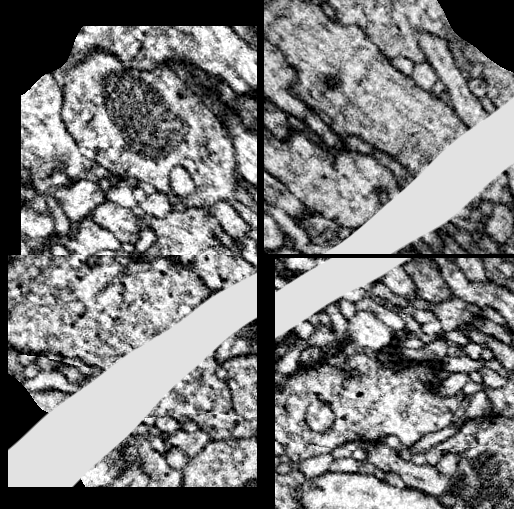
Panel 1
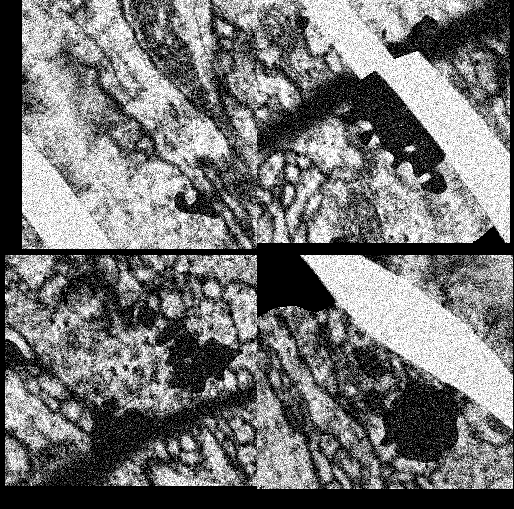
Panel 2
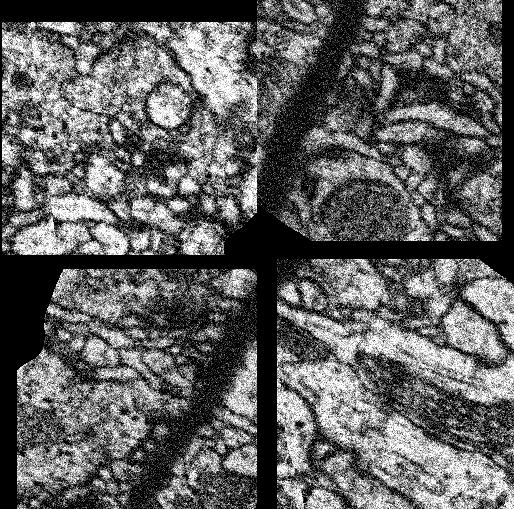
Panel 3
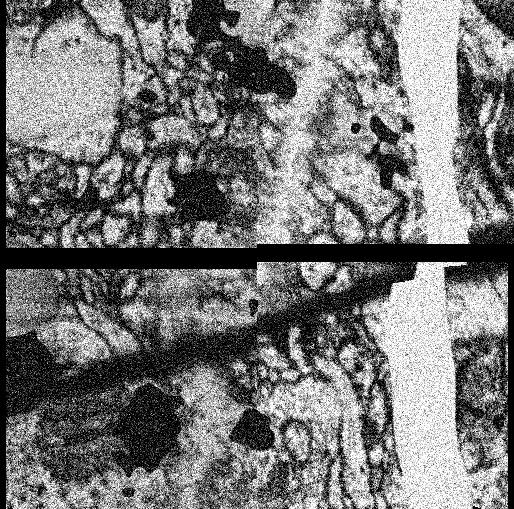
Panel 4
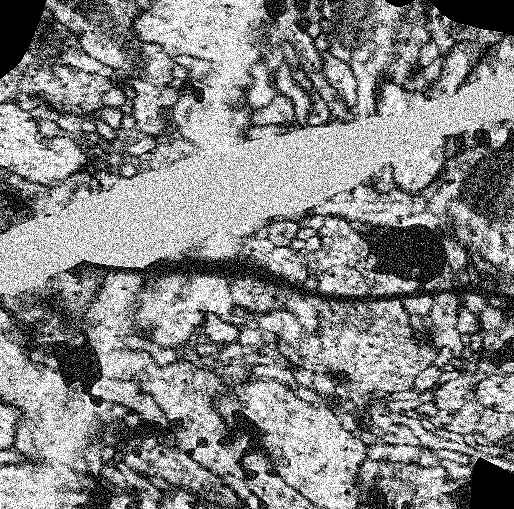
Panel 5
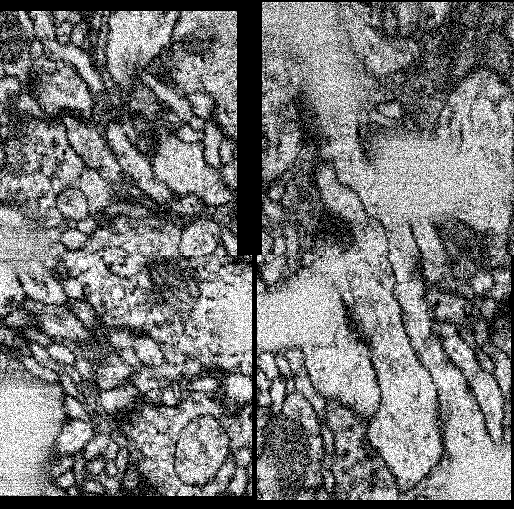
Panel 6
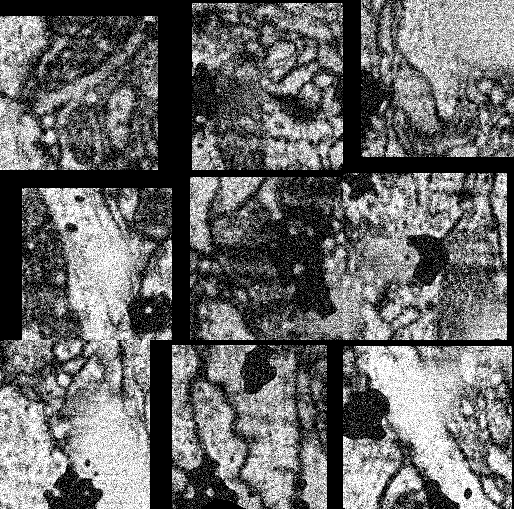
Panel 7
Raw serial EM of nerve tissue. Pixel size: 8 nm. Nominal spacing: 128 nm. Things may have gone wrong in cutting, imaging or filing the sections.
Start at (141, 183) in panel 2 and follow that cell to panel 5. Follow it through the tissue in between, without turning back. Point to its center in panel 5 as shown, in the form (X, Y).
(322, 462)

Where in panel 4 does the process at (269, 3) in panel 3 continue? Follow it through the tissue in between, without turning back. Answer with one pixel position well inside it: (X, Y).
(180, 467)

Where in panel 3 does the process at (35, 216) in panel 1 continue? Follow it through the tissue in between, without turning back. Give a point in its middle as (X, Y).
(114, 241)

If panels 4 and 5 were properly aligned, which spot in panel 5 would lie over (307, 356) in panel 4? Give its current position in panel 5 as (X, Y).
(410, 389)

